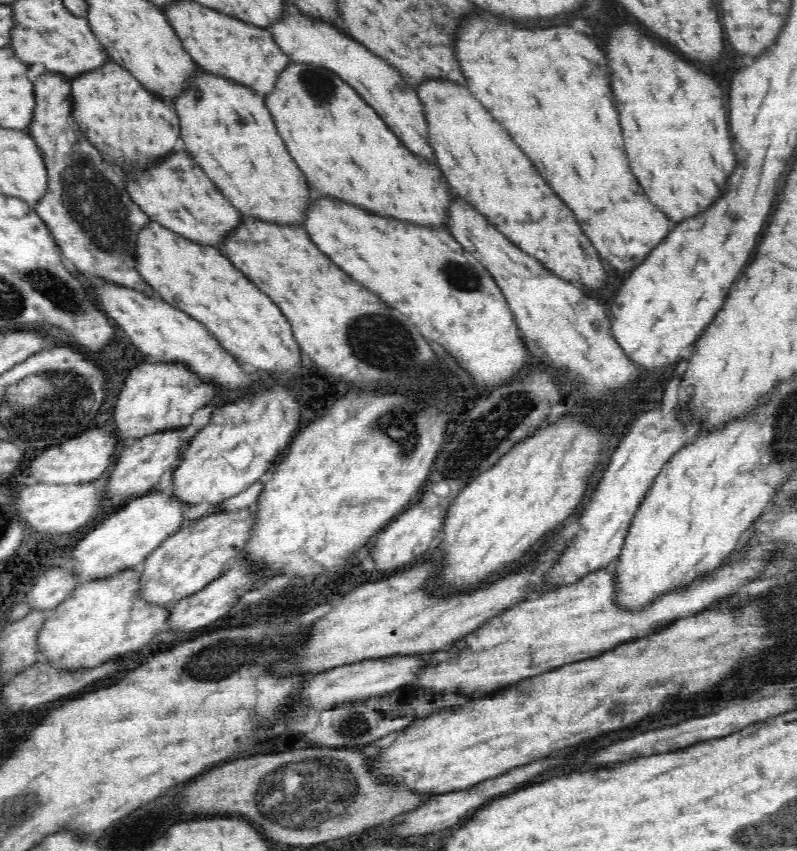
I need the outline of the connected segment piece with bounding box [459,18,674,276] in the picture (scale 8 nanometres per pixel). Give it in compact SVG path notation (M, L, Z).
M490 18L490 22L476 20L462 30L459 50L464 72L468 78L474 78L474 86L478 88L470 92L508 130L512 140L528 154L548 186L576 214L582 230L592 240L600 256L622 276L642 266L642 260L668 238L674 224L670 224L670 220L652 206L630 172L618 102L612 90L614 72L608 66L606 56L572 28L536 32L514 30L510 26L496 24L494 18Z

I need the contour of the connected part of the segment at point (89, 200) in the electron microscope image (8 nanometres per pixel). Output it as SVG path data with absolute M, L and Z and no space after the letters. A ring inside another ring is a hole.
M44 70L34 80L38 106L34 122L27 132L38 143L48 167L47 194L34 209L52 229L63 256L76 266L85 280L135 290L148 297L158 296L142 277L136 252L140 232L150 224L150 218L130 198L126 182L116 176L114 166L104 162L104 158L84 138L79 124L72 120L72 81L52 70ZM84 158L88 158L88 164L80 166L84 164Z

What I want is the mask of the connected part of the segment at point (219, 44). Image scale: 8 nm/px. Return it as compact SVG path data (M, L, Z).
M192 2L172 6L166 14L180 34L186 50L192 54L194 62L206 74L240 84L262 100L266 100L276 90L280 74L292 64L292 60L284 54L282 47L268 30L246 26L244 22L238 22L234 18L224 18L214 10L202 8L200 4Z

